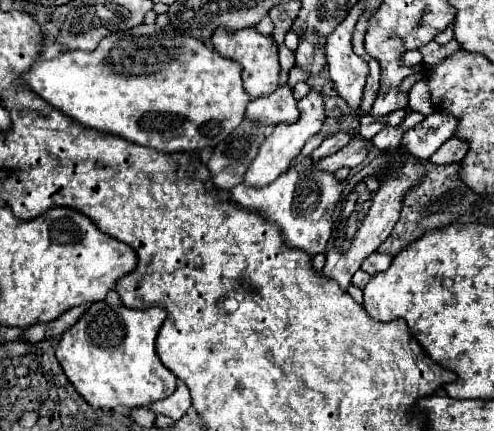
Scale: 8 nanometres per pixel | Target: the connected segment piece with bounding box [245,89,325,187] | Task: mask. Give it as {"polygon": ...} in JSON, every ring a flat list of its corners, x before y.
{"polygon":[[311,91,307,93,299,103,299,119,295,123,281,123,275,127,273,135,267,137,263,143,261,143,261,149,255,157,255,161,251,163,251,167,247,169,245,173,245,183,247,185,253,185,253,187,265,187,267,183,273,183,283,171,287,171,293,163,293,159,301,153,305,141,319,133,321,131,321,125,323,125,323,119,325,119,325,103,323,103,323,97,319,91]]}

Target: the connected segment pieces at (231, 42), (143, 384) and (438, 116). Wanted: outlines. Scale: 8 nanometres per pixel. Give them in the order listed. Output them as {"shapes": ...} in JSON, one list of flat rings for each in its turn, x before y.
{"shapes":[[[221,27,219,31,215,31,215,35,211,35,211,43,221,55,227,55,229,59,243,65,243,87,253,99,269,95,279,87,281,69,279,69,277,43,273,37,261,35,255,27,247,27,243,31,223,31,223,27]],[[97,301,79,321,67,329,57,345,57,359,73,383,77,393,95,409,113,409,117,405,125,407,149,407,151,403,169,397,175,391,177,377,159,361,155,351,155,339,159,333,161,323,165,321,167,311,161,307,147,307,147,309,129,309,125,305,109,305,105,301]],[[435,111,427,115,425,127,423,123,419,123,403,135,403,145,411,155,419,159,429,159,447,139,455,135,457,125,459,119,455,119,453,115,443,115,443,111]]]}

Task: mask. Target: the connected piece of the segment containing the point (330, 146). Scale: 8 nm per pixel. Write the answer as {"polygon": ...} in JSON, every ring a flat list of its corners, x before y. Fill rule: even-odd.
{"polygon":[[337,131,333,135,329,135,313,153,311,153,311,159,323,159,327,155,333,155,335,151,343,149,349,141,351,141,353,133,345,133,345,131]]}

